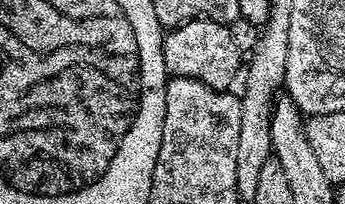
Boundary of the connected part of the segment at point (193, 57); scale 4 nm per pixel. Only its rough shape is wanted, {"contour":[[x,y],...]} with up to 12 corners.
{"contour":[[190,18],[163,36],[168,75],[227,90],[241,70],[230,25]]}

